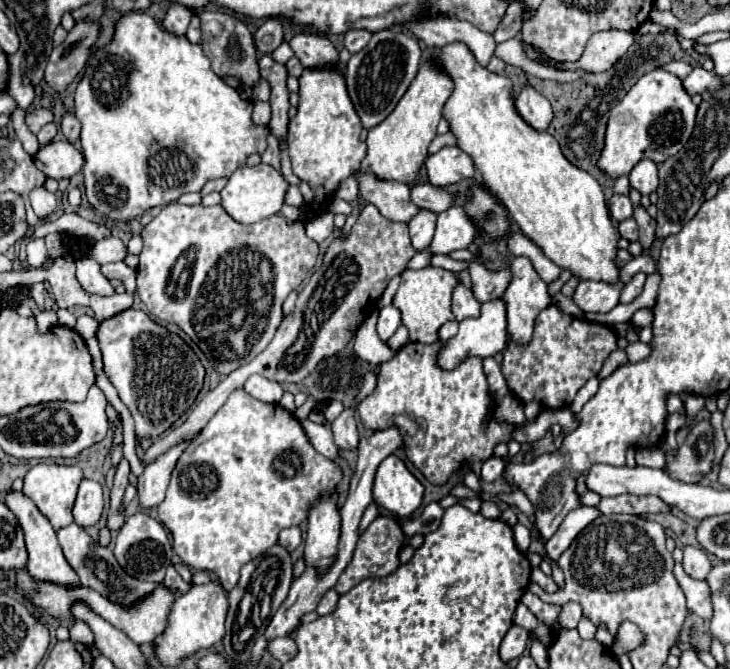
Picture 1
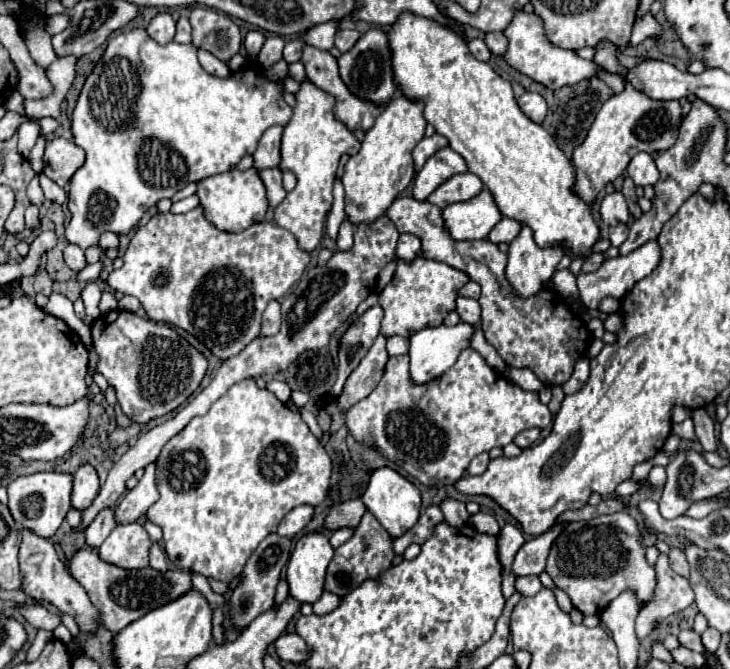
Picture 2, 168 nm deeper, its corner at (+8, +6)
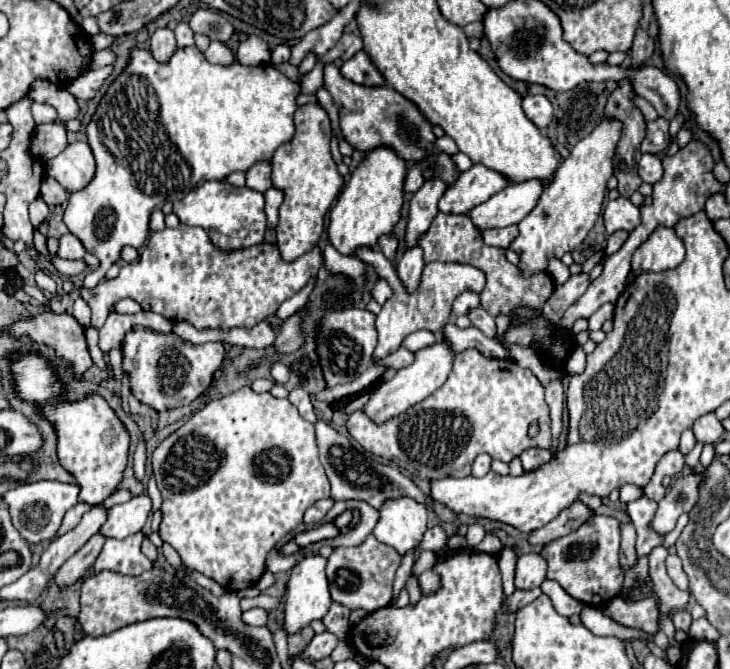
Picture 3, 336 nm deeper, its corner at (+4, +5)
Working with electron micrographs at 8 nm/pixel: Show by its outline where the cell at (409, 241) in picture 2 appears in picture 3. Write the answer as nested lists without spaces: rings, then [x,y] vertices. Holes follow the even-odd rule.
[[[419,246],[405,250],[405,254],[403,254],[403,258],[399,260],[399,266],[397,266],[397,276],[403,282],[407,292],[415,292],[417,290],[417,286],[421,282],[423,266],[425,266],[423,250]]]

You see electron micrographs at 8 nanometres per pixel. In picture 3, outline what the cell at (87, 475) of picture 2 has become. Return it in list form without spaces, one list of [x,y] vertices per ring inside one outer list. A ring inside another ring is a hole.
[[[11,352],[9,370],[13,374],[13,392],[17,398],[27,400],[39,408],[39,414],[51,422],[57,434],[57,456],[59,464],[73,474],[81,488],[79,498],[87,504],[99,504],[111,496],[121,480],[127,466],[129,432],[115,416],[107,400],[99,394],[89,394],[83,400],[63,400],[65,386],[55,374],[55,366],[43,358],[41,352]]]

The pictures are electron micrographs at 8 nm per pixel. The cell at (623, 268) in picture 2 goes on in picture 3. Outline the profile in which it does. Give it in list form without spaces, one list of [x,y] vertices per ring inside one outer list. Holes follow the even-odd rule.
[[[657,226],[651,236],[635,250],[633,256],[633,272],[661,272],[675,268],[683,262],[685,258],[685,244],[683,240],[675,234],[673,228]]]

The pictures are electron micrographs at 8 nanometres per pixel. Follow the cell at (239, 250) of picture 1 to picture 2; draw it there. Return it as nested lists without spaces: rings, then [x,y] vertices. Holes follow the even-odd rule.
[[[201,207],[189,213],[155,213],[139,227],[123,255],[123,267],[115,269],[107,283],[141,301],[149,319],[171,323],[195,335],[217,359],[225,361],[241,353],[261,333],[261,315],[271,299],[283,297],[309,265],[309,253],[299,249],[295,235],[275,223],[255,223],[241,233],[223,233],[207,221]]]

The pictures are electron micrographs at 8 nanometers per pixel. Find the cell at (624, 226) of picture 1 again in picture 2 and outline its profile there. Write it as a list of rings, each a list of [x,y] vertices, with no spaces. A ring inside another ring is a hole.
[[[619,223],[619,225],[611,227],[611,231],[609,231],[609,233],[611,233],[611,235],[609,235],[609,239],[611,239],[611,245],[619,247],[621,243],[625,243],[625,241],[627,241],[627,235],[629,235],[629,227],[627,227],[625,223]]]

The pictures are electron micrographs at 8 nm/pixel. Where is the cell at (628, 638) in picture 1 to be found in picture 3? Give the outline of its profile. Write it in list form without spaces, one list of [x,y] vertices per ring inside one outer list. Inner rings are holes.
[[[657,546],[655,550],[651,550],[651,554],[649,554],[649,576],[651,576],[651,582],[653,582],[655,594],[661,600],[661,612],[671,614],[679,608],[685,608],[685,604],[689,600],[689,592],[679,590],[671,582],[671,578],[667,576],[667,570],[665,570],[667,554],[669,552],[663,546]]]

